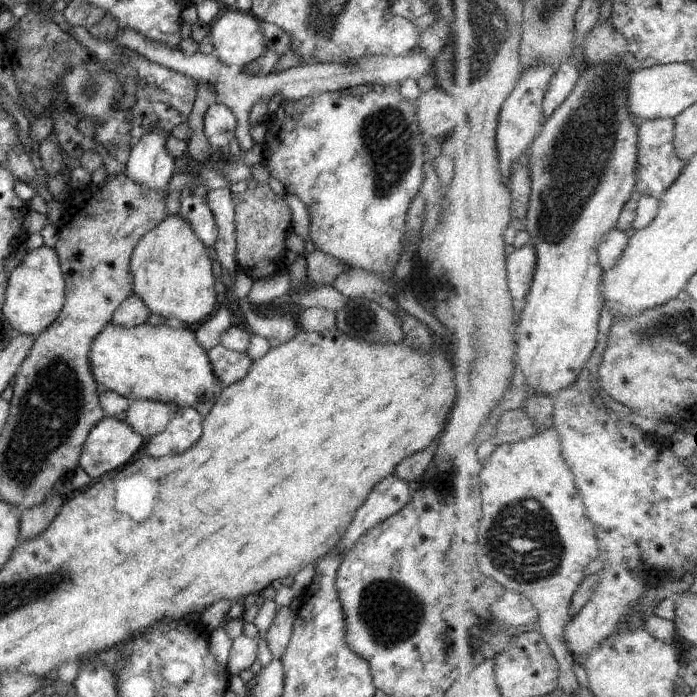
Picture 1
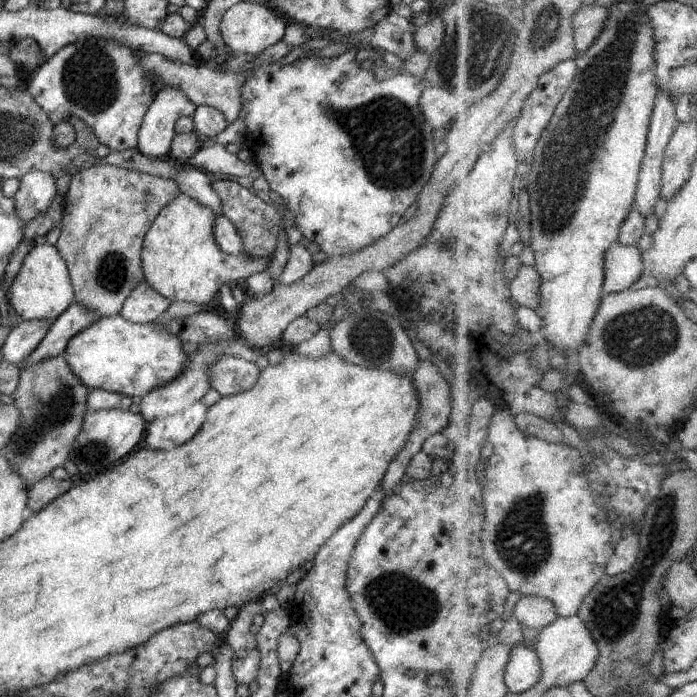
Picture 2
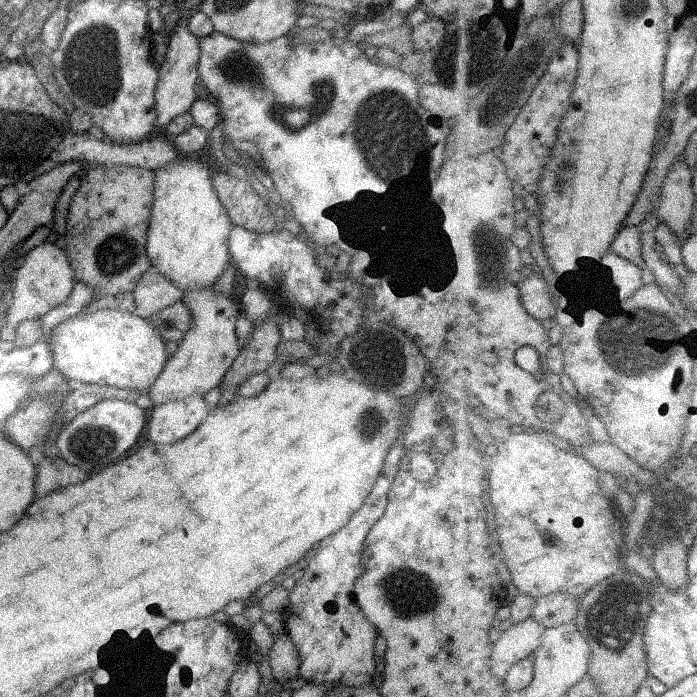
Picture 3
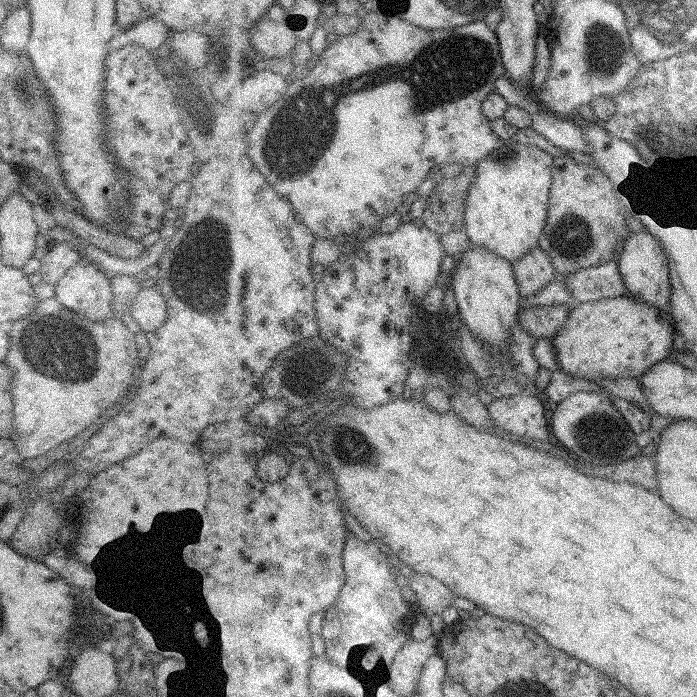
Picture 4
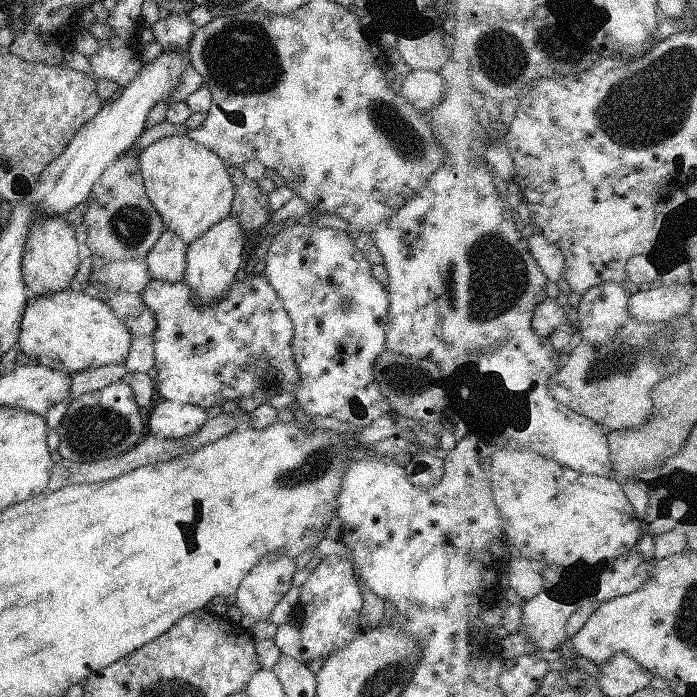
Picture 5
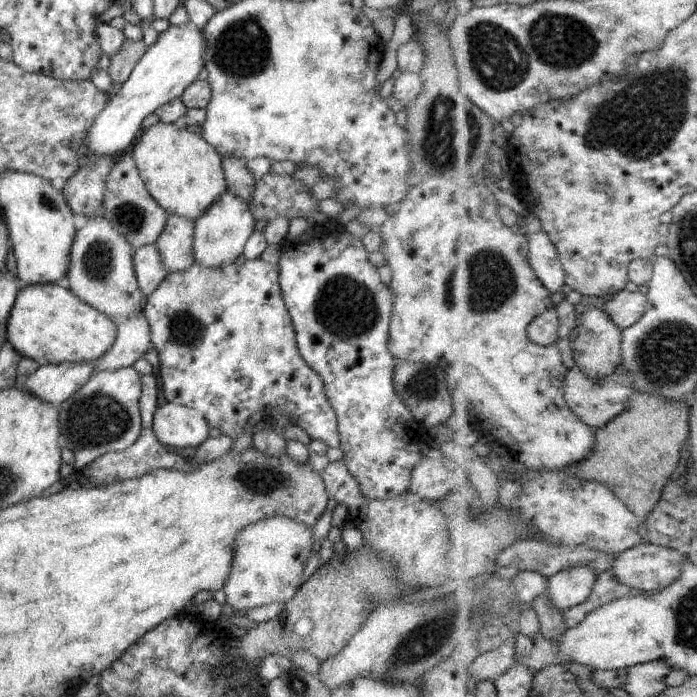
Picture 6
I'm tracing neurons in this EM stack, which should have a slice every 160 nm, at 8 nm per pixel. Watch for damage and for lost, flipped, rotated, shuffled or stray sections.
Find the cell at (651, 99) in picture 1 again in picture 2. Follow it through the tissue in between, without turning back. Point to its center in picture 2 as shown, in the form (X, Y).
(695, 79)

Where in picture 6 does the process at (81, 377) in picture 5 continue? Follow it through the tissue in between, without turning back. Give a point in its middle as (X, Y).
(133, 338)

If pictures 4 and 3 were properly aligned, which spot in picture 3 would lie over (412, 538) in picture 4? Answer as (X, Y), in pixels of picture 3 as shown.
(284, 538)

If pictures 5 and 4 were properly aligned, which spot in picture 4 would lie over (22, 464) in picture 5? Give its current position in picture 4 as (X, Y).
(674, 464)

